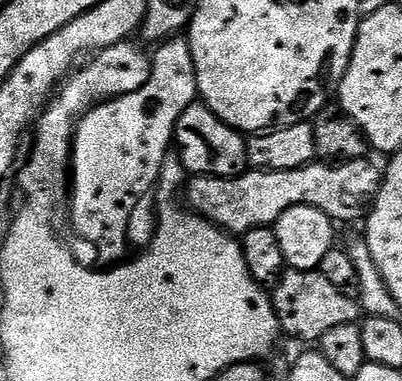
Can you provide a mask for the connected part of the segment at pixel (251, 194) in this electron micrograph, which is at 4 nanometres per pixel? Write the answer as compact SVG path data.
M366 158L348 160L337 166L330 162L315 162L283 172L246 170L229 178L191 175L184 188L184 200L202 219L211 220L231 234L272 226L284 210L301 204L328 214L335 222L361 221L377 198L380 183L380 168L368 161Z

